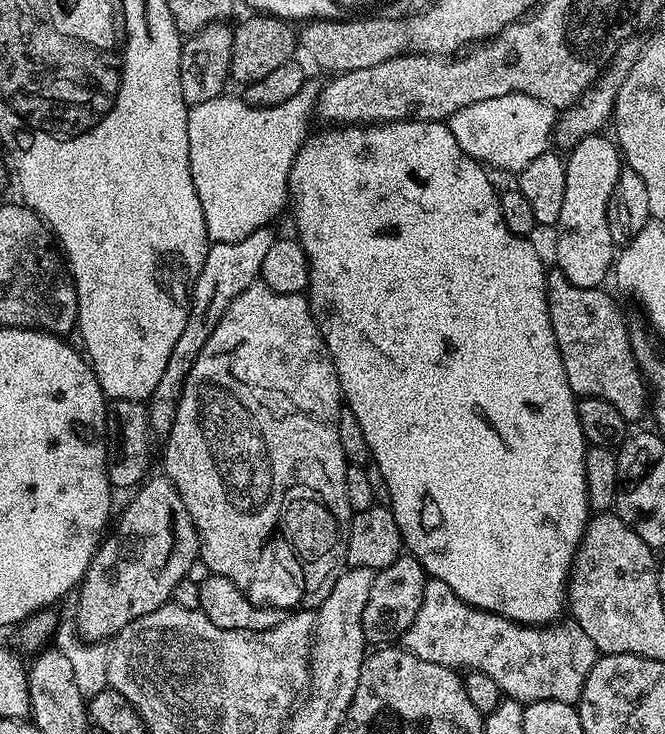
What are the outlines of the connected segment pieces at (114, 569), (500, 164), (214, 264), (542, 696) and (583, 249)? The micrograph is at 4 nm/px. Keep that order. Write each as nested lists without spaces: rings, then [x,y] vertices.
[[[154,476],[139,485],[137,496],[125,506],[120,521],[118,516],[78,589],[78,631],[89,642],[111,641],[134,618],[142,618],[142,614],[169,603],[174,586],[198,563],[200,533],[186,510],[186,502],[182,502],[167,476]]]
[[[506,94],[502,98],[486,98],[466,106],[458,114],[460,124],[451,125],[458,146],[470,158],[479,160],[489,169],[501,168],[504,172],[518,174],[534,158],[549,151],[558,128],[557,109],[543,104],[526,94]]]
[[[271,227],[259,228],[254,230],[254,234],[246,234],[246,238],[238,242],[213,243],[209,247],[202,262],[202,270],[192,287],[192,305],[188,307],[186,326],[182,326],[182,338],[178,338],[174,350],[170,350],[166,374],[162,374],[162,379],[158,382],[158,386],[154,386],[152,395],[147,401],[148,421],[157,437],[167,437],[168,431],[174,426],[176,403],[180,401],[190,366],[194,366],[194,358],[202,354],[202,346],[206,346],[210,334],[214,334],[214,326],[222,322],[222,314],[226,314],[230,302],[234,302],[234,298],[238,298],[242,290],[257,283],[262,262],[270,251],[270,246],[274,246],[274,242],[278,239],[277,233],[272,231]]]
[[[431,578],[424,581],[422,606],[418,606],[418,614],[414,622],[404,632],[402,647],[418,658],[426,658],[426,662],[438,662],[453,670],[471,670],[487,674],[498,682],[501,693],[509,700],[519,700],[527,706],[534,702],[553,700],[575,705],[582,694],[582,686],[586,682],[586,674],[590,674],[590,666],[594,666],[598,651],[594,642],[586,636],[575,622],[553,622],[547,626],[531,624],[515,624],[512,620],[502,618],[493,612],[483,612],[481,608],[470,606],[446,582],[438,582]]]
[[[604,134],[577,141],[569,152],[571,154],[565,159],[565,197],[556,223],[559,230],[555,265],[572,285],[583,289],[597,288],[603,285],[607,274],[609,277],[616,257],[607,212],[624,162],[617,143],[611,137],[604,137]]]

